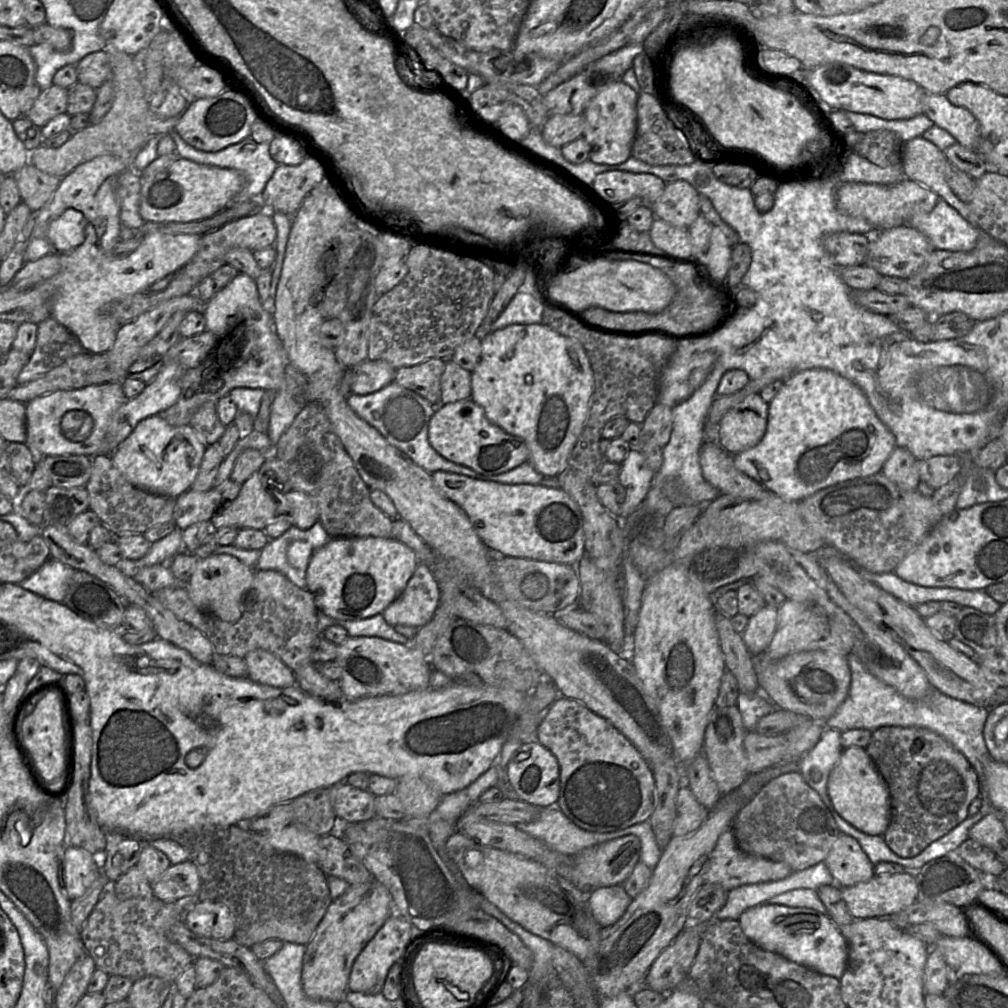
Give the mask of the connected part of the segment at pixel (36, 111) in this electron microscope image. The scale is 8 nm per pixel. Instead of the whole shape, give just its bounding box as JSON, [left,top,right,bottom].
[24,85,68,126]

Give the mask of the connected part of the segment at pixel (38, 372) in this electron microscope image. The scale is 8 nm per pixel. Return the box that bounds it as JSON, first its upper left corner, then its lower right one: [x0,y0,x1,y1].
[17,317,85,385]

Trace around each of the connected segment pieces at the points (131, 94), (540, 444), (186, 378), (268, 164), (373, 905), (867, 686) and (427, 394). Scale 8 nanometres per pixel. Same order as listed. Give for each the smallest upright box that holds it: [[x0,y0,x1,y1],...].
[[29,50,151,178],[470,323,593,477],[157,272,289,426],[168,131,279,205],[301,881,393,1002],[825,653,990,782],[393,358,445,407]]

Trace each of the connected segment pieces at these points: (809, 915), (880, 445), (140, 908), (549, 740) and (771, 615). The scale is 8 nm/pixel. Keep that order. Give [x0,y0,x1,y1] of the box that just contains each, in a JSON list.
[[738,904,847,979],[733,369,897,502],[80,884,195,983],[537,697,655,833],[742,604,778,656]]

